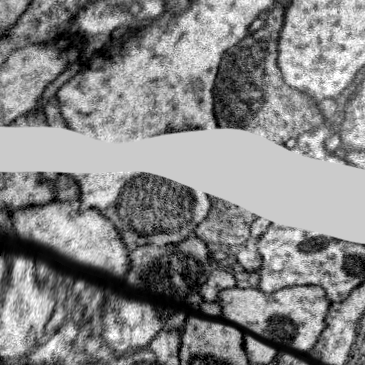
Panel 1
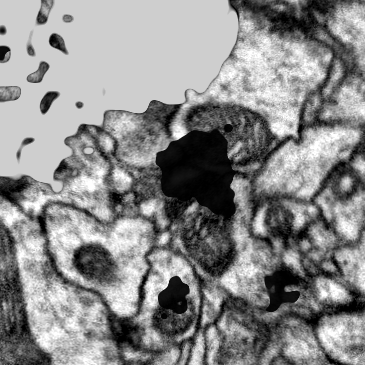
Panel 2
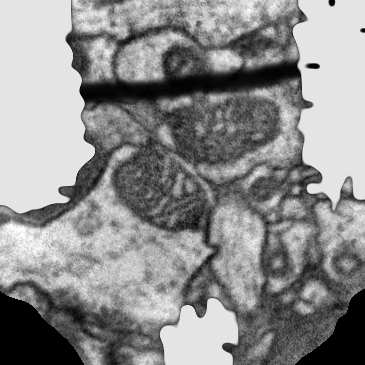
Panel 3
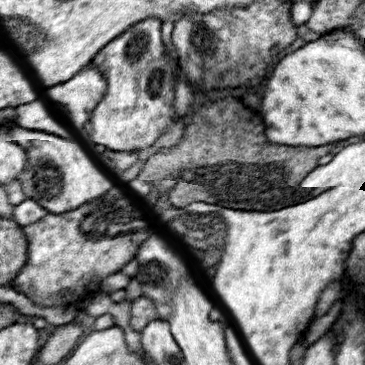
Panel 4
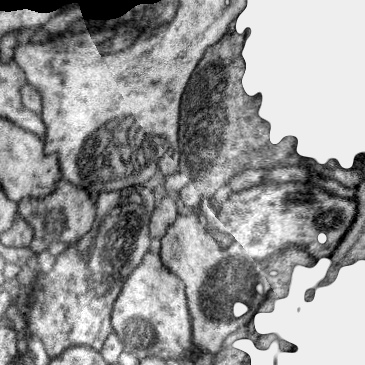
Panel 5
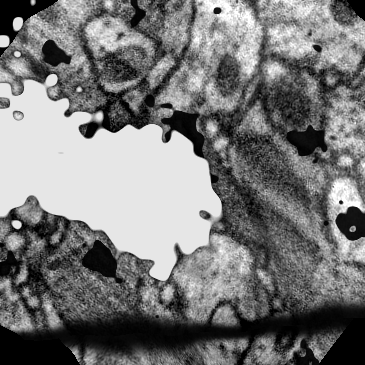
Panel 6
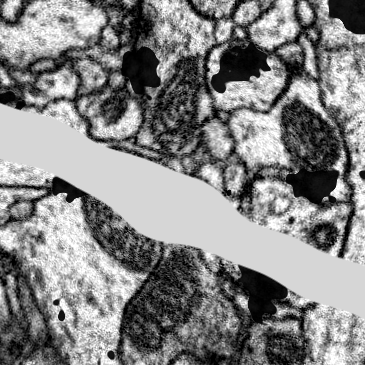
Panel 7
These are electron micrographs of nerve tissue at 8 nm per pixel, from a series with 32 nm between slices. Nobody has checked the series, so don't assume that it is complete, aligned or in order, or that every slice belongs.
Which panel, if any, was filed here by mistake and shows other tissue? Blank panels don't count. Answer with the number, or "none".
6

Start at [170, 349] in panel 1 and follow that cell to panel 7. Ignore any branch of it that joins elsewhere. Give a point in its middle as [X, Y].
[223, 32]

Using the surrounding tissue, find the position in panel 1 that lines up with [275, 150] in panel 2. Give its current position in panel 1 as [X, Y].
[108, 222]

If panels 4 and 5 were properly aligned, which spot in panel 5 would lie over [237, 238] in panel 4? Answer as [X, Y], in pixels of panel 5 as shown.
[155, 124]

